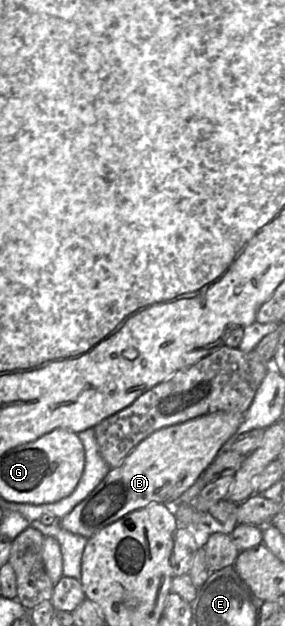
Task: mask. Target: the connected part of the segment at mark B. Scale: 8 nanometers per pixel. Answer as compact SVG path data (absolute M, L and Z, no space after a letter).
M218 411L153 432L119 466L111 468L96 488L70 513L60 518L58 524L71 533L89 538L126 514L151 503L171 504L173 507L235 434L243 416L244 413Z

